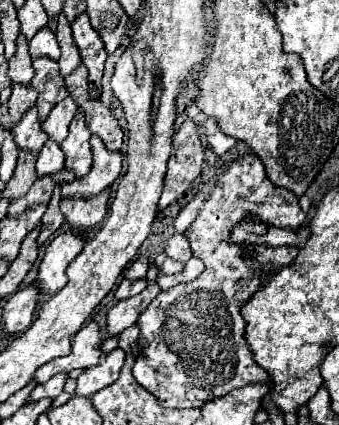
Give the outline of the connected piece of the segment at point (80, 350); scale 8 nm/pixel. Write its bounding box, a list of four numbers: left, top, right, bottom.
[35,321,103,383]

